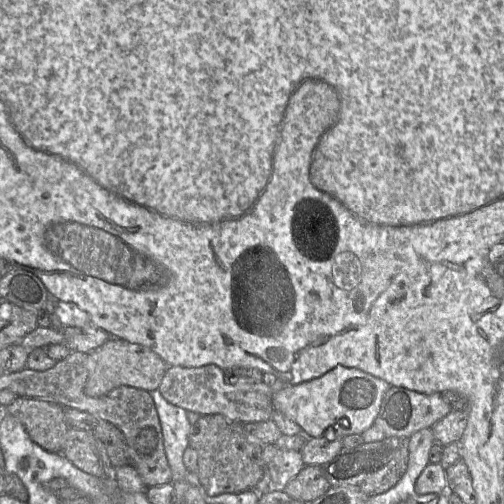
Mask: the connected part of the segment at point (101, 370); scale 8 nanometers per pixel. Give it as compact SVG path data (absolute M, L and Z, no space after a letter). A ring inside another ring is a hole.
M110 338L89 353L89 376L84 392L90 397L101 397L119 386L131 386L151 392L159 388L167 367L166 362L148 347Z

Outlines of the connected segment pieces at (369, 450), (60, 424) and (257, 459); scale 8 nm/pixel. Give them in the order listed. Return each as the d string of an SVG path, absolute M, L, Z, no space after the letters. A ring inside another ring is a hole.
M386 437L355 448L343 448L332 460L321 465L321 469L331 487L358 489L371 497L394 487L406 472L408 460L408 438Z
M17 397L11 404L3 408L3 413L16 418L33 442L51 453L61 453L64 436L70 428L64 419L64 408L61 405L38 398Z
M202 415L192 425L189 446L197 452L198 478L209 496L255 490L263 477L263 445L245 434L243 424L222 415Z

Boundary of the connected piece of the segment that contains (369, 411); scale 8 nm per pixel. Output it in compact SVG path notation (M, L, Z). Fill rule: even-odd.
M337 365L324 375L296 385L286 384L272 393L272 406L297 423L307 438L317 438L333 431L344 438L362 434L374 425L385 393L391 385L385 380L357 368Z

